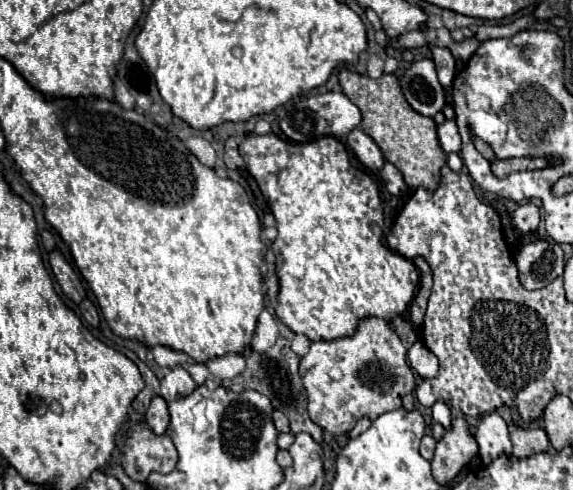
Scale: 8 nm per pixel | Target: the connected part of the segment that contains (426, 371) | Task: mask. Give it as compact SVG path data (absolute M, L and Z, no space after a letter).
M417 341L417 343L409 349L407 359L409 359L409 365L411 365L423 379L433 379L433 377L437 377L437 373L439 373L437 357L435 357L421 341Z

